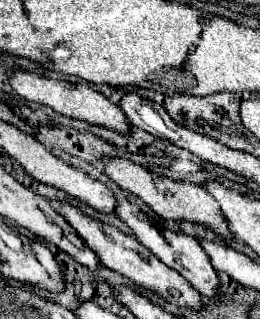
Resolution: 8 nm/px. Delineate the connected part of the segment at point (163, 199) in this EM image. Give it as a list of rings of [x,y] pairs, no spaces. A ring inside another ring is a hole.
[[[102,157],[100,163],[102,163],[102,173],[106,173],[124,191],[140,197],[160,217],[164,217],[164,219],[188,219],[188,221],[204,223],[204,225],[212,227],[216,233],[220,233],[222,237],[230,237],[230,231],[228,231],[226,223],[222,221],[222,213],[220,213],[218,203],[212,199],[212,195],[204,187],[188,183],[188,181],[176,181],[172,177],[154,175],[146,167],[132,163],[130,159]]]

